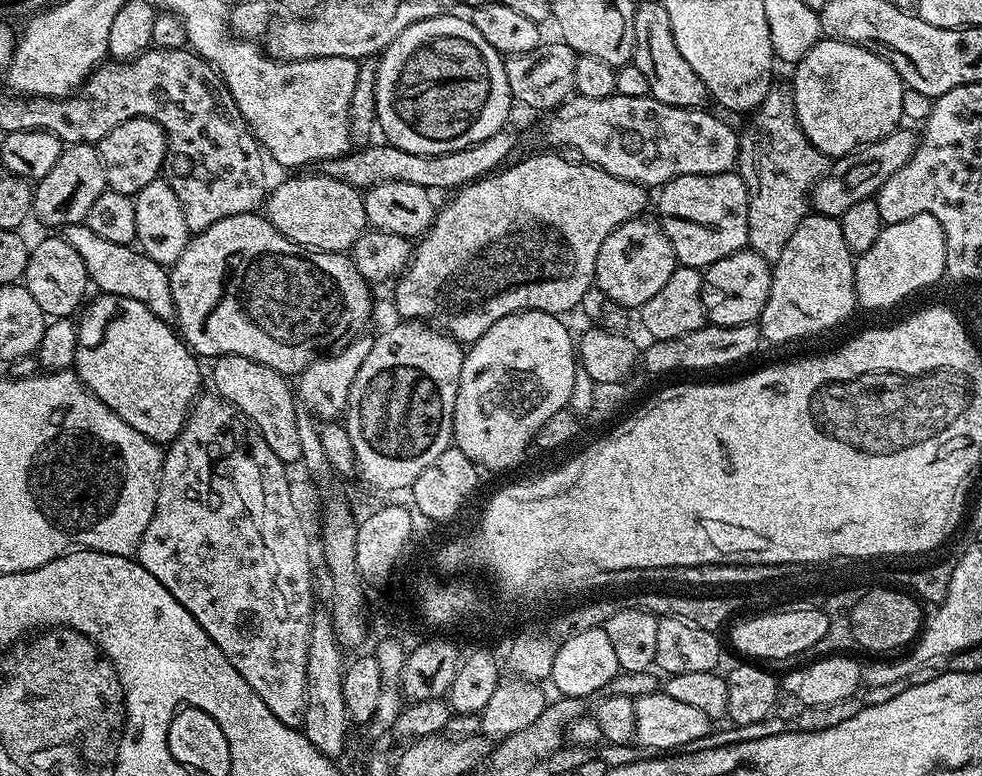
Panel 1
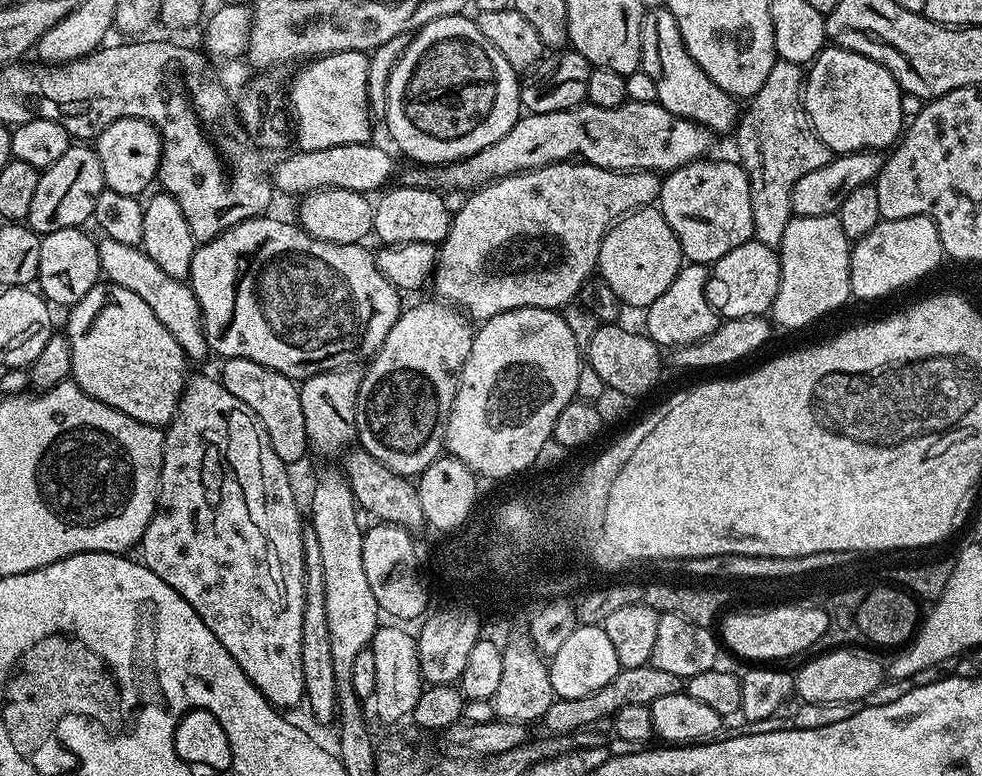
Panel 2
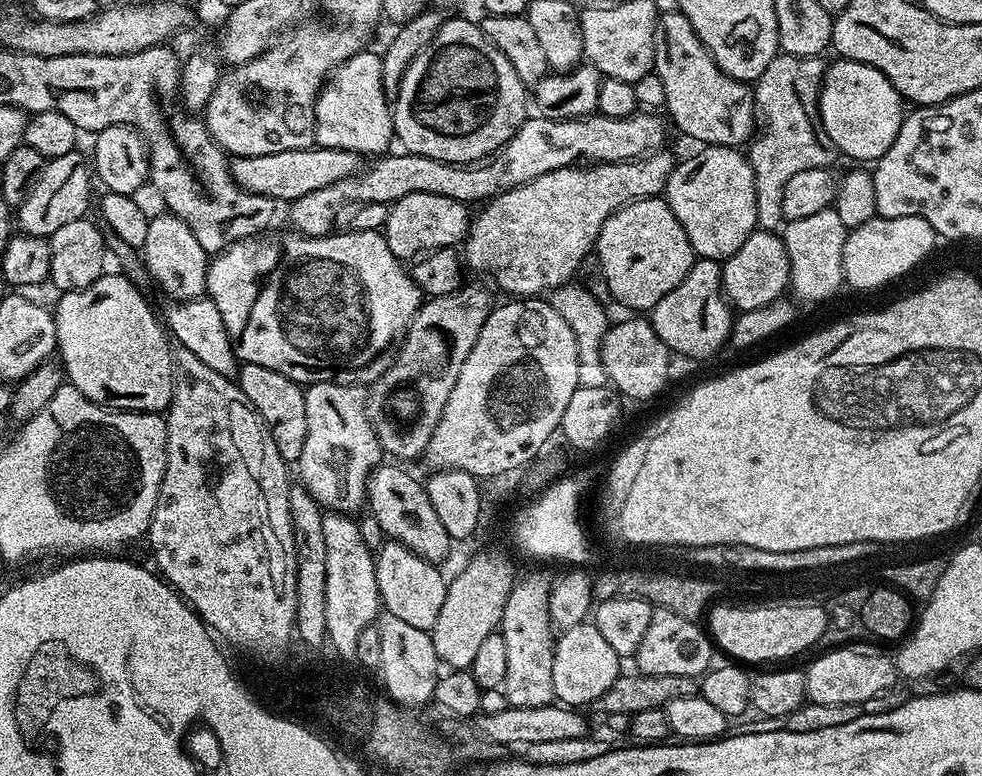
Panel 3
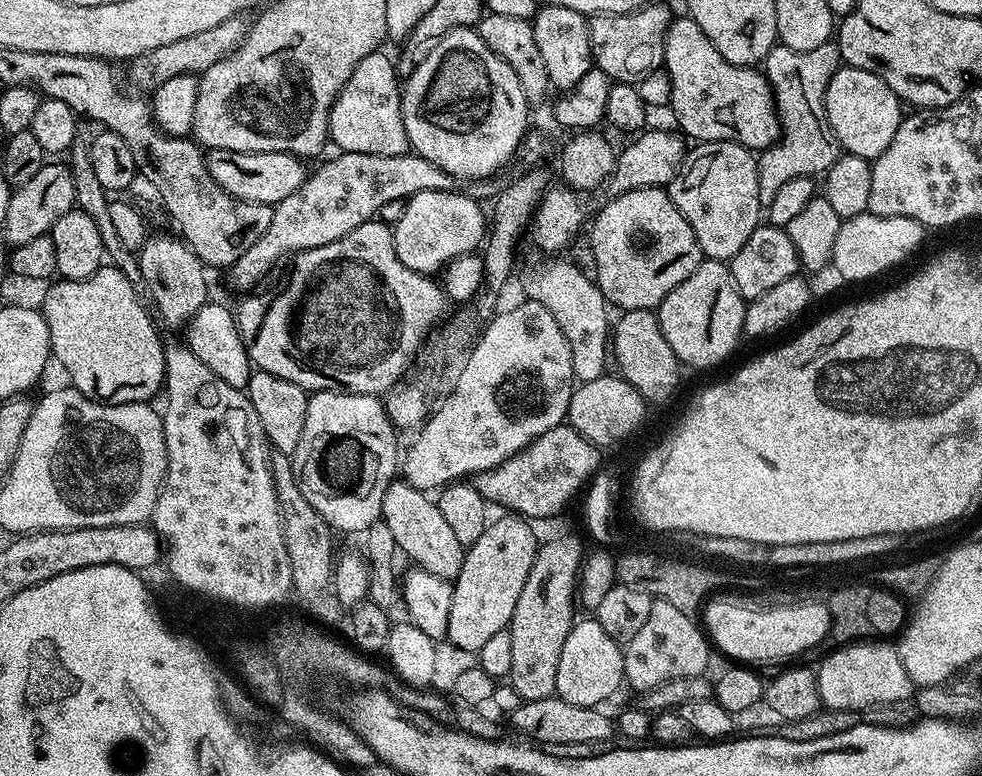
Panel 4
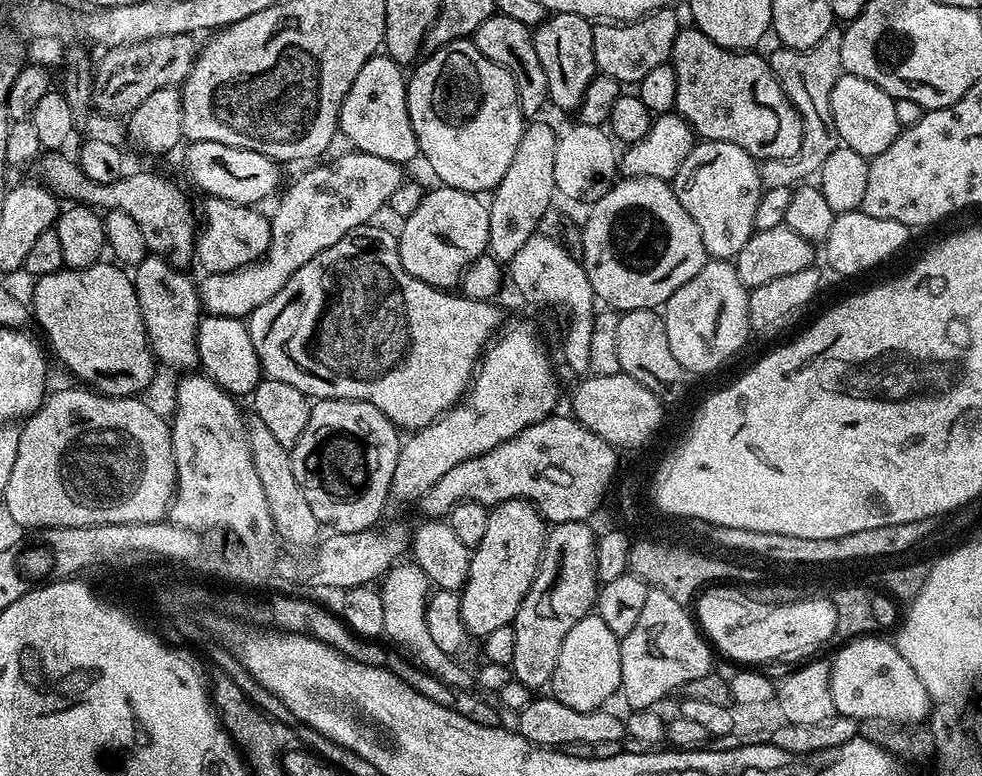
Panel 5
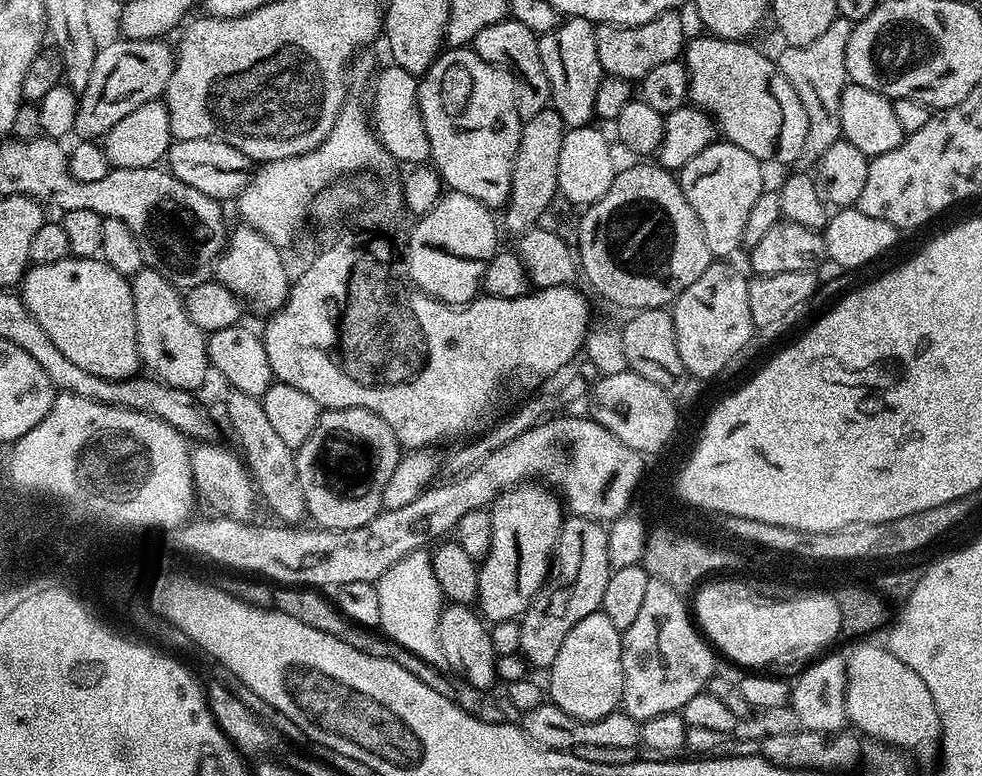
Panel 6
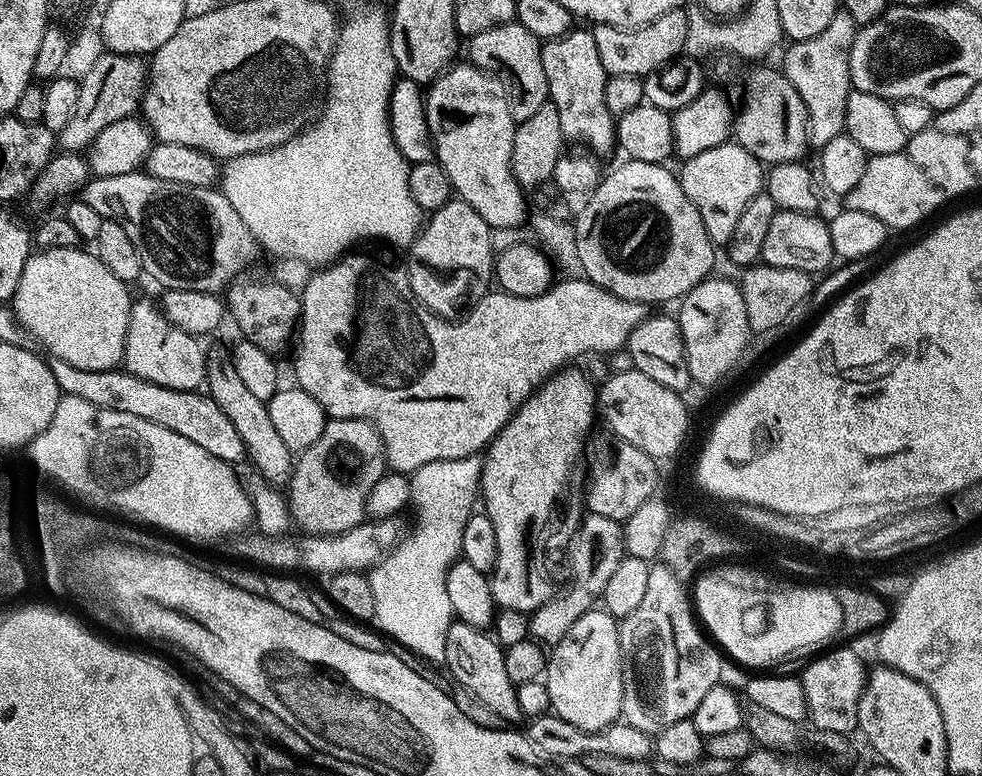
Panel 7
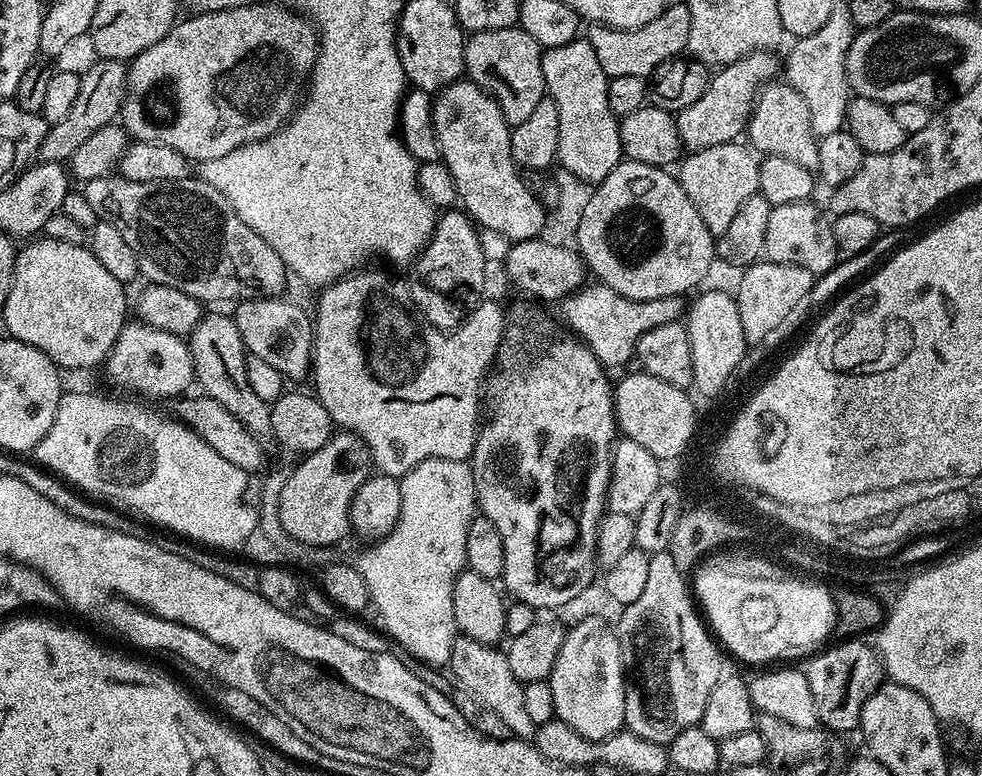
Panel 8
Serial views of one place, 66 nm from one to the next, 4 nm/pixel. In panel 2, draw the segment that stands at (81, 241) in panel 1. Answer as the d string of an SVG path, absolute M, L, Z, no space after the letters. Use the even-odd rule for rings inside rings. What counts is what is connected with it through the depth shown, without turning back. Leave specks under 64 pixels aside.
M107 238L101 239L96 245L96 250L100 255L100 271L111 283L122 286L126 290L134 290L150 310L174 334L176 341L182 346L185 357L200 360L204 355L209 355L210 349L206 338L202 321L200 319L200 307L196 305L196 296L193 295L191 287L184 280L176 280L166 270L154 262L144 253L140 246L122 246L122 242L114 242Z

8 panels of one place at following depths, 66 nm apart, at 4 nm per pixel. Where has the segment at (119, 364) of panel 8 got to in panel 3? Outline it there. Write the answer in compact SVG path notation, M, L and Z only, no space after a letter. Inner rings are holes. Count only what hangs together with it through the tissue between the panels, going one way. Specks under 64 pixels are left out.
M171 214L153 215L148 222L146 242L142 249L144 264L156 284L176 302L194 300L205 295L208 286L209 253L198 246L198 238L190 234L190 226Z

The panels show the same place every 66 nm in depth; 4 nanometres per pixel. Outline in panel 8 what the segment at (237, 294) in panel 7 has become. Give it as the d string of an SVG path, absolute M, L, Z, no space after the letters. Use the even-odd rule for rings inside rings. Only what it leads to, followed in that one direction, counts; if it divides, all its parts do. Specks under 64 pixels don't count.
M262 296L254 300L241 300L235 305L234 319L238 334L242 334L244 350L249 356L262 358L274 366L285 381L309 379L312 371L312 346L314 343L314 320L300 304L289 298Z

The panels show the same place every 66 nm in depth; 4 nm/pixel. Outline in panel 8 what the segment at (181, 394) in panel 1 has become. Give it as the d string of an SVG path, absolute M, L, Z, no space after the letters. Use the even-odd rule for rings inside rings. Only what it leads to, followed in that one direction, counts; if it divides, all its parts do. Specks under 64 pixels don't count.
M36 238L16 254L14 282L6 302L2 305L7 335L21 340L49 356L61 370L67 368L97 368L107 360L118 334L130 316L130 300L124 297L125 285L114 274L102 267L94 258L91 247L70 242L54 242L47 238Z

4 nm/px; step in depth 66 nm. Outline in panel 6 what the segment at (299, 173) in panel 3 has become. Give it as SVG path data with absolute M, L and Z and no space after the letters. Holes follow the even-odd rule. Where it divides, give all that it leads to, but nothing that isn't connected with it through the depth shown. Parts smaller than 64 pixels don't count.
M207 136L171 143L167 150L166 168L174 178L178 178L178 182L186 182L186 186L194 186L194 190L202 190L202 194L210 198L227 202L231 196L232 199L239 197L241 190L248 185L254 164L246 154L242 154L242 150L218 138Z

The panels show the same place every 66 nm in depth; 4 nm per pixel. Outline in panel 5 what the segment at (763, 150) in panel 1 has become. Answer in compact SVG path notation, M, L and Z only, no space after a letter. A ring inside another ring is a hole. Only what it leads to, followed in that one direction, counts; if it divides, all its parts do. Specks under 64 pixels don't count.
M832 27L818 42L818 46L810 46L806 50L794 50L783 46L776 46L770 55L772 73L778 78L782 90L790 98L790 102L798 110L802 118L804 133L802 146L796 156L769 160L762 168L762 184L764 188L786 186L792 188L809 178L815 177L820 171L822 162L834 154L834 150L841 147L840 135L834 126L834 114L830 110L830 94L834 90L834 82L842 74L842 38L843 31L839 27Z

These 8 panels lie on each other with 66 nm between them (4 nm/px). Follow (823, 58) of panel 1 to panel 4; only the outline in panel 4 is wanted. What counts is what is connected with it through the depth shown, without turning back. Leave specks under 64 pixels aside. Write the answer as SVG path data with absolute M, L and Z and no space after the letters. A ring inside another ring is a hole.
M842 66L832 75L824 95L826 118L838 138L841 149L847 155L860 156L863 160L873 161L890 146L894 130L898 130L902 119L902 101L899 96L870 70L858 70Z

